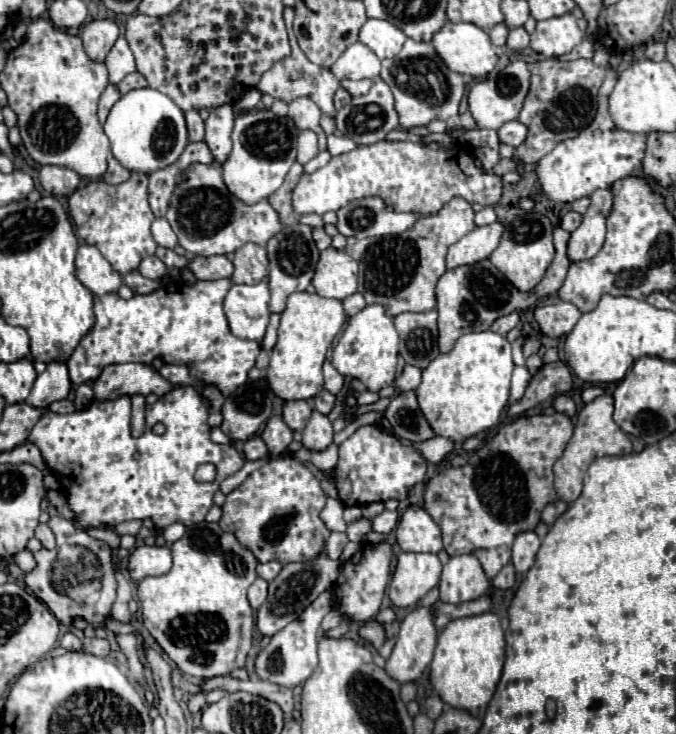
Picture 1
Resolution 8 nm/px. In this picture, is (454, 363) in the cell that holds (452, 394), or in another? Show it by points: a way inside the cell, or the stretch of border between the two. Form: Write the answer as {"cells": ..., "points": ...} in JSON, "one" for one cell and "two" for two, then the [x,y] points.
{"cells":"one","points":[[448,394]]}

